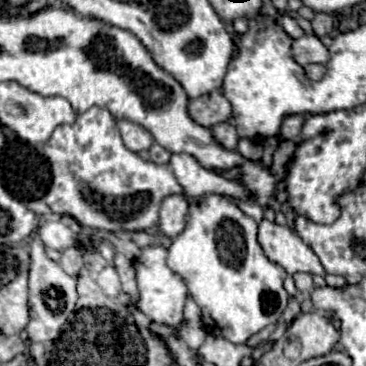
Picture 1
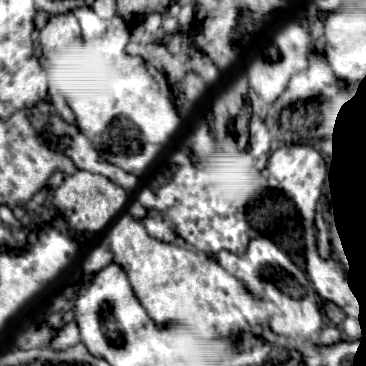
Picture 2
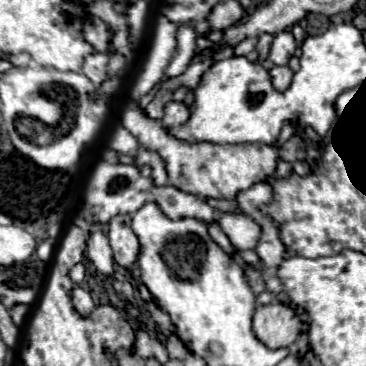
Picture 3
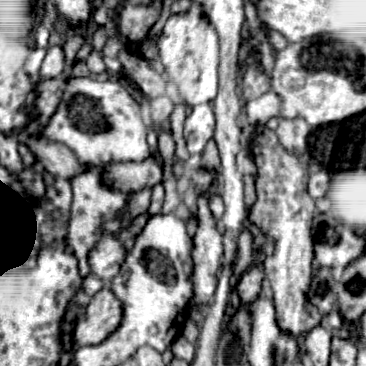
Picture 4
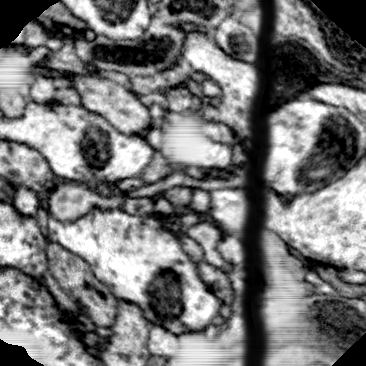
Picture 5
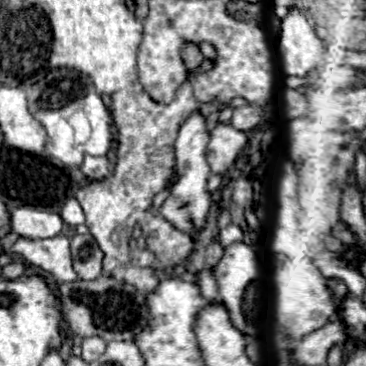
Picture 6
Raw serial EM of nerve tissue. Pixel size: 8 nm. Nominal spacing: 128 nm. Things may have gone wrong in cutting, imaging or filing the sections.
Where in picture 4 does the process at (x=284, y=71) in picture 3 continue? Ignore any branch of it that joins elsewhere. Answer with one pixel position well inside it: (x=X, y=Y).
(x=49, y=92)

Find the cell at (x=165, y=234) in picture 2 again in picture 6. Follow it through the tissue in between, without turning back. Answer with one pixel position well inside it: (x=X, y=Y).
(x=226, y=143)

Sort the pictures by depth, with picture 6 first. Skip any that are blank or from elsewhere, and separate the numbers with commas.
6, 5, 4, 3, 2, 1

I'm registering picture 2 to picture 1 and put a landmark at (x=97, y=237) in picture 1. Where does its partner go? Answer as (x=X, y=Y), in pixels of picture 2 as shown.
(x=216, y=146)

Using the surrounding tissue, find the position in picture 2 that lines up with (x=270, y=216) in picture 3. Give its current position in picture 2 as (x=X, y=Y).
(x=42, y=157)

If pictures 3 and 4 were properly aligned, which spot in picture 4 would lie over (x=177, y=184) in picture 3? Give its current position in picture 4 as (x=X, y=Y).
(x=152, y=185)

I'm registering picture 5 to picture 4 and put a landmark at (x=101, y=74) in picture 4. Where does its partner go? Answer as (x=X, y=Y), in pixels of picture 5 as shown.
(x=223, y=328)

